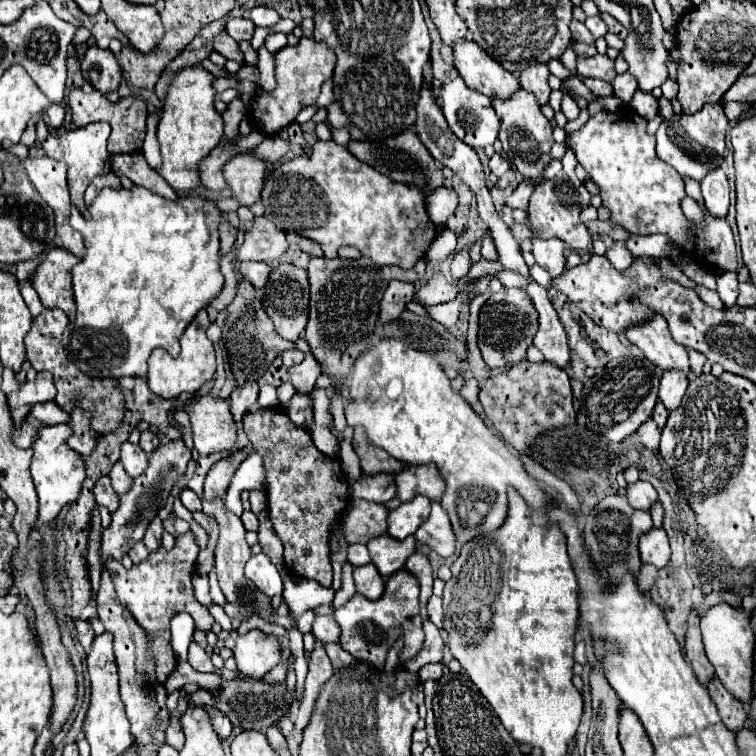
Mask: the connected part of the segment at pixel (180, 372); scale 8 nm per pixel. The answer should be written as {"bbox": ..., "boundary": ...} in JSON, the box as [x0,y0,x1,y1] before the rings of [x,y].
{"bbox":[146,310,216,398],"boundary":[[[200,310],[182,334],[182,340],[180,340],[182,352],[178,358],[172,358],[163,348],[155,348],[151,352],[148,358],[146,382],[154,394],[158,394],[162,398],[178,398],[180,394],[198,392],[202,388],[202,384],[212,380],[212,376],[216,372],[216,358],[214,358],[214,346],[206,336],[208,324],[210,324],[210,318],[208,318],[206,310]]]}

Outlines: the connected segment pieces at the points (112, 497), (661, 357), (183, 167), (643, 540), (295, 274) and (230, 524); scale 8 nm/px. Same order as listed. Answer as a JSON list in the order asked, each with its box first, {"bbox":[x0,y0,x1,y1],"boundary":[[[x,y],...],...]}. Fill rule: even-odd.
[{"bbox":[94,476,118,512],"boundary":[[[102,476],[96,482],[96,486],[94,486],[94,498],[96,498],[98,506],[106,506],[110,512],[116,510],[116,506],[118,506],[118,494],[112,490],[108,476]]]},{"bbox":[624,314,690,372],"boundary":[[[660,314],[652,318],[652,322],[644,322],[644,326],[630,326],[624,336],[660,368],[678,368],[690,372],[686,348],[670,336],[668,324],[664,322],[664,318],[660,318]]]},{"bbox":[158,66,224,194],"boundary":[[[200,66],[182,68],[170,84],[170,90],[164,98],[164,108],[158,124],[158,144],[162,154],[162,166],[158,174],[178,192],[188,194],[190,190],[200,186],[198,164],[204,156],[210,154],[212,148],[218,146],[224,130],[222,116],[214,110],[214,76]]]},{"bbox":[640,528,670,568],"boundary":[[[652,528],[640,536],[640,560],[662,568],[670,560],[670,544],[664,528]]]},{"bbox":[262,264,310,340],"boundary":[[[280,264],[270,272],[266,288],[264,288],[262,304],[264,304],[266,312],[268,312],[268,316],[272,318],[276,332],[284,340],[296,340],[300,336],[300,332],[306,328],[306,322],[308,322],[308,298],[310,298],[308,274],[306,274],[304,268],[298,268],[294,264]]]},{"bbox":[202,498,276,622],"boundary":[[[224,498],[202,500],[202,511],[208,516],[214,516],[220,526],[220,536],[218,536],[218,546],[216,546],[216,574],[218,574],[218,582],[220,582],[220,588],[222,588],[226,600],[232,604],[240,604],[248,616],[258,616],[266,622],[272,622],[276,618],[276,608],[272,606],[272,600],[266,594],[260,594],[260,590],[256,590],[256,586],[252,586],[252,582],[248,582],[248,578],[244,576],[244,564],[252,556],[252,552],[244,538],[246,530],[242,526],[240,516],[232,514],[226,508]]]}]

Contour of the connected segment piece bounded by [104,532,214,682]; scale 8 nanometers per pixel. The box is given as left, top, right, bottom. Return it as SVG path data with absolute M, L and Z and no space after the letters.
M186 532L186 534L176 536L176 544L172 550L160 548L156 552L150 552L150 556L144 562L134 564L130 570L124 568L122 562L116 562L114 558L108 558L108 562L104 562L104 566L108 566L108 572L112 574L116 596L120 598L120 602L126 604L132 618L136 618L138 626L142 626L142 630L146 632L148 646L150 646L150 652L154 656L154 664L156 664L158 682L166 682L168 674L176 668L176 656L170 646L172 616L178 612L190 612L190 616L199 622L195 623L195 628L203 632L210 630L214 624L214 618L208 614L206 606L202 606L194 598L194 590L192 590L192 582L190 582L192 574L194 574L198 550L200 548L196 544L194 534Z

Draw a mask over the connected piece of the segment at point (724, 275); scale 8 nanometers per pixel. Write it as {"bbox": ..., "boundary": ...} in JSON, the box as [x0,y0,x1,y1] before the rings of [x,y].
{"bbox":[716,272,738,306],"boundary":[[[720,272],[716,276],[718,288],[716,292],[720,294],[720,300],[724,302],[724,306],[734,306],[736,298],[738,298],[738,276],[736,272]]]}

